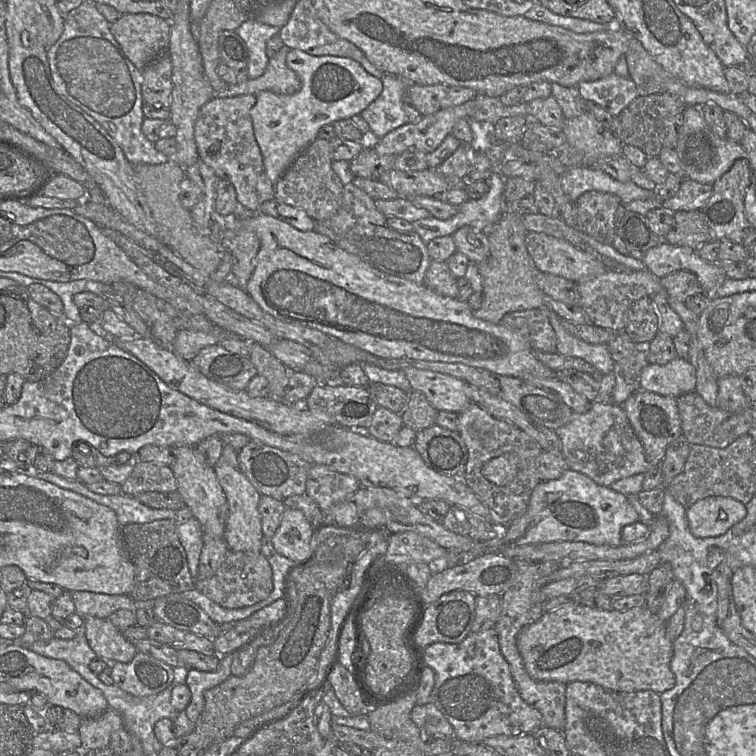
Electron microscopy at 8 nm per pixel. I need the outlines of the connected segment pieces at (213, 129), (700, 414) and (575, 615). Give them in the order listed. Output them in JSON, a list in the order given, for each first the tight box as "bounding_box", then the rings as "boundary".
[{"bounding_box":[194,94,275,212],"boundary":[[[244,94],[227,98],[215,95],[201,107],[194,130],[199,158],[220,179],[233,184],[239,208],[245,212],[257,212],[263,202],[275,198],[275,184],[267,176],[263,157],[254,137],[250,110],[255,103],[256,95]]]},{"bounding_box":[677,390,754,448],"boundary":[[[694,390],[677,397],[678,412],[681,419],[682,434],[687,441],[714,448],[726,448],[740,436],[753,433],[754,406],[740,413],[724,411],[719,407],[708,405]]]},{"bounding_box":[517,604,675,694],"boundary":[[[565,604],[553,611],[544,611],[535,622],[525,626],[517,635],[517,648],[525,669],[537,681],[590,682],[617,692],[651,690],[658,694],[672,689],[675,676],[670,668],[673,641],[667,637],[666,623],[645,606],[626,611],[614,608],[597,610],[583,604]]]}]

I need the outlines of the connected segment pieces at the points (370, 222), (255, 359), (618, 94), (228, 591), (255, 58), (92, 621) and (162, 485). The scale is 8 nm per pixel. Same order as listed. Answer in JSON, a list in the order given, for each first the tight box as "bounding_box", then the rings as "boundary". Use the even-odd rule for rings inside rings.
[{"bounding_box":[314,183,432,284],"boundary":[[[352,183],[344,186],[342,202],[330,218],[315,220],[314,231],[329,237],[343,250],[358,256],[372,268],[417,284],[424,284],[426,271],[432,261],[426,243],[415,232],[399,232],[387,225],[375,200]]]},{"bounding_box":[249,343,290,401],"boundary":[[[251,343],[249,359],[255,366],[257,374],[264,376],[270,386],[269,397],[284,401],[285,388],[289,381],[290,370],[270,351],[259,343]]]},{"bounding_box":[577,72,640,117],"boundary":[[[615,72],[595,81],[580,82],[577,88],[583,100],[596,103],[614,117],[640,94],[629,76],[621,77]]]},{"bounding_box":[195,550,272,609],"boundary":[[[229,550],[215,574],[208,579],[195,580],[195,588],[222,607],[230,609],[248,607],[266,599],[272,592],[272,569],[268,558],[261,552]]]},{"bounding_box":[235,17,280,80],"boundary":[[[249,17],[235,31],[248,49],[248,77],[250,80],[257,79],[265,72],[268,65],[266,42],[278,35],[280,28]]]},{"bounding_box":[84,617,137,666],"boundary":[[[87,617],[84,630],[89,646],[107,662],[107,666],[113,661],[128,663],[137,653],[134,644],[108,618]]]},{"bounding_box":[121,460,177,496],"boundary":[[[135,460],[134,469],[121,484],[121,490],[130,496],[144,492],[174,492],[177,481],[170,466]]]}]

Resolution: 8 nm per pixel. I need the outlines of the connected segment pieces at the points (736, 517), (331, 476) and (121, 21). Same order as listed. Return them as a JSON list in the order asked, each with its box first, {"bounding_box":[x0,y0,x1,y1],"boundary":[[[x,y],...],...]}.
[{"bounding_box":[686,496,747,538],"boundary":[[[723,496],[698,500],[686,510],[691,533],[697,538],[718,537],[742,521],[747,514],[746,505]]]},{"bounding_box":[305,465,360,514],"boundary":[[[312,465],[307,474],[305,493],[317,502],[325,514],[360,487],[359,480],[354,476],[339,473],[324,465]]]},{"bounding_box":[110,13,170,70],"boundary":[[[126,13],[110,24],[126,57],[139,70],[167,52],[170,21],[149,13]]]}]

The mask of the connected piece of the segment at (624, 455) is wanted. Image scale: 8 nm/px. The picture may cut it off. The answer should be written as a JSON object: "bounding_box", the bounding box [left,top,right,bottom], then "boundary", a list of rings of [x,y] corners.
{"bounding_box":[555,401,652,486],"boundary":[[[592,401],[588,411],[574,413],[567,424],[555,431],[569,469],[586,475],[599,485],[610,486],[619,479],[645,474],[652,468],[621,405]]]}

